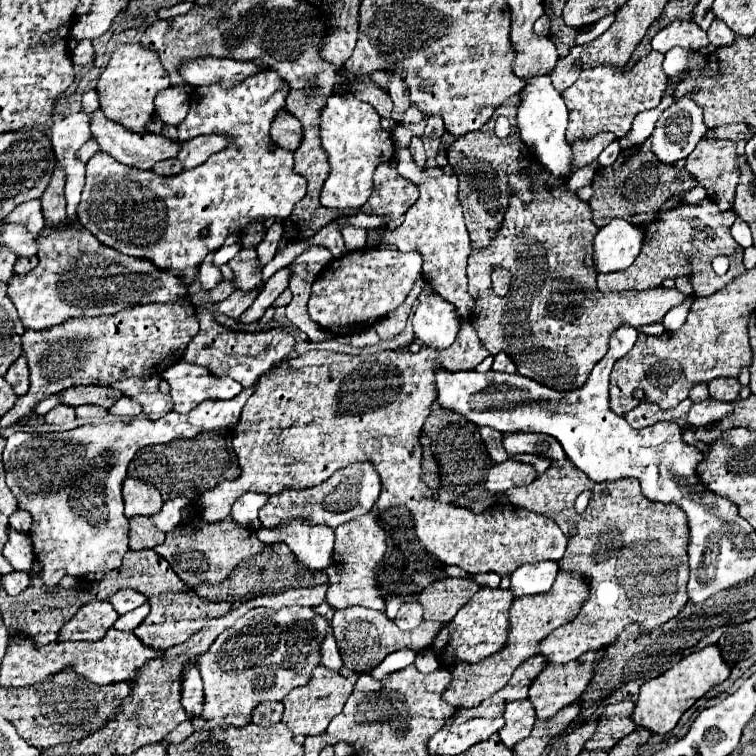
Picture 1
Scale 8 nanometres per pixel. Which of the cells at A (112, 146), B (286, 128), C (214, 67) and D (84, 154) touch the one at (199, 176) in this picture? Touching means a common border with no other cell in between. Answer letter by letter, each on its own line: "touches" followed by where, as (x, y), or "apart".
A: touches (124, 163)
B: touches (271, 124)
C: touches (228, 87)
D: touches (92, 155)

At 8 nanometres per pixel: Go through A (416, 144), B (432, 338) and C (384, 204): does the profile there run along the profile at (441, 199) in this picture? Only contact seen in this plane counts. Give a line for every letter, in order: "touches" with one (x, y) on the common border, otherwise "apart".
A: touches (414, 159)
B: touches (446, 301)
C: touches (413, 183)

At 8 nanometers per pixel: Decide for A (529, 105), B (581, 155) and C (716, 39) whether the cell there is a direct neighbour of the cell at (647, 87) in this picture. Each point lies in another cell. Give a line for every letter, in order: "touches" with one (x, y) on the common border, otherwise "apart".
A: touches (568, 118)
B: touches (595, 135)
C: apart

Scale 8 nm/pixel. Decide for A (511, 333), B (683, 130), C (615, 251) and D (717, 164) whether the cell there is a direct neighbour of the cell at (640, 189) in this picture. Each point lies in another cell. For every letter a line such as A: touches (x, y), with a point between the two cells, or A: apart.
A: touches (591, 216)
B: touches (657, 157)
C: touches (613, 219)
D: touches (691, 175)

